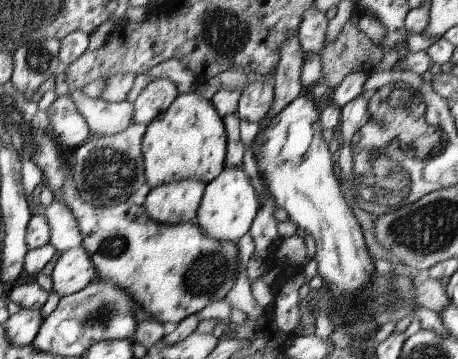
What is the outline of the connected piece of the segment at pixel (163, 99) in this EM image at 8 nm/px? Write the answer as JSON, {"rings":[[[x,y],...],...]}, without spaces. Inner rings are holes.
{"rings":[[[159,78],[149,82],[143,92],[137,96],[133,102],[135,114],[133,114],[133,124],[149,124],[153,118],[157,118],[161,112],[165,112],[173,100],[179,94],[175,92],[175,86],[169,78]]]}

